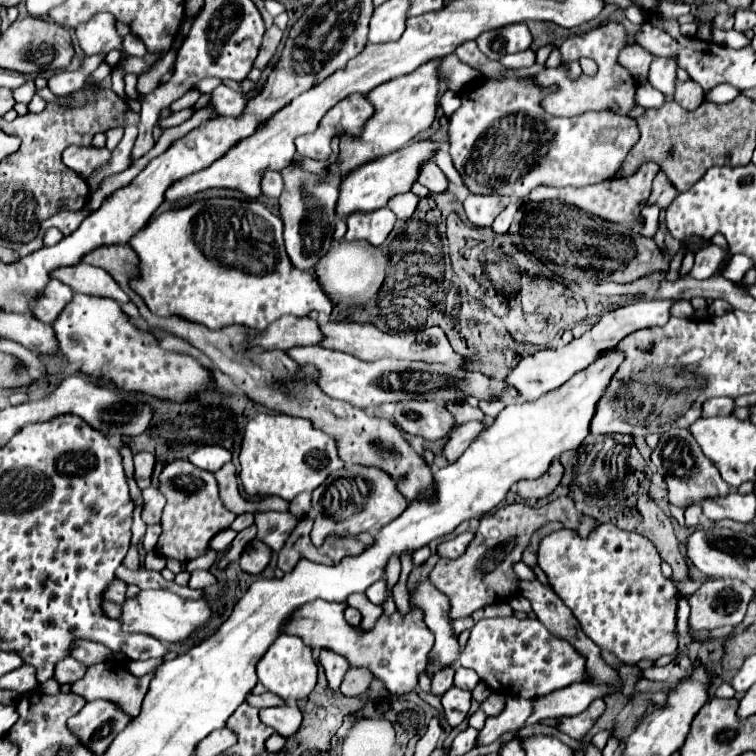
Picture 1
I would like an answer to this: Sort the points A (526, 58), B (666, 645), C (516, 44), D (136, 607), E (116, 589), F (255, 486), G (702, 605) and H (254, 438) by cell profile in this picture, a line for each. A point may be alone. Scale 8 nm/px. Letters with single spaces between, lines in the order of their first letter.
A
B
C
D
E
F H
G

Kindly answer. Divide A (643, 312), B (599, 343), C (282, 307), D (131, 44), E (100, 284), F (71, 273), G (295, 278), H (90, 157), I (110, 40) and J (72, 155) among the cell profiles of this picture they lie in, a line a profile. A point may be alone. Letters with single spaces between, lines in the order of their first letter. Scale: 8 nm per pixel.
A B
C G
D
E F
H J
I

